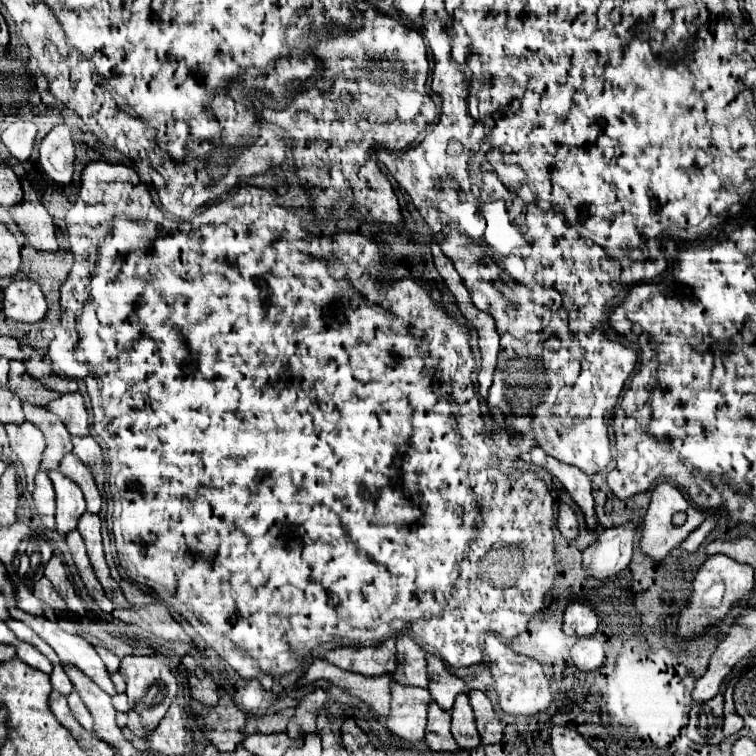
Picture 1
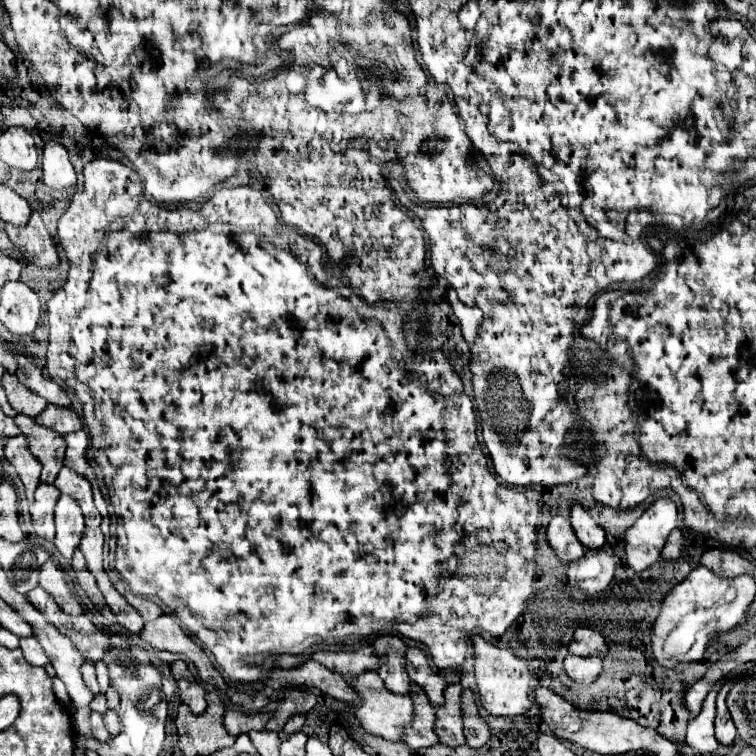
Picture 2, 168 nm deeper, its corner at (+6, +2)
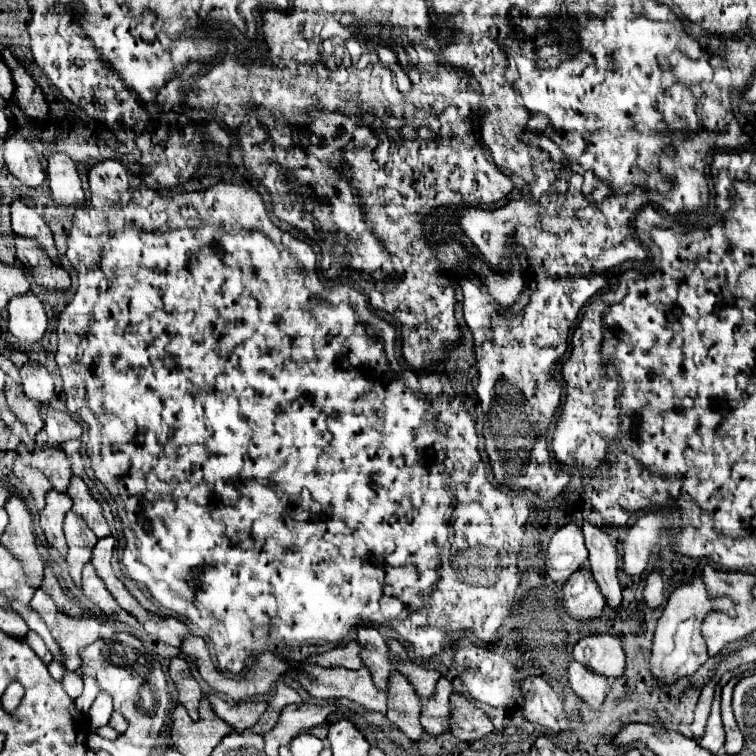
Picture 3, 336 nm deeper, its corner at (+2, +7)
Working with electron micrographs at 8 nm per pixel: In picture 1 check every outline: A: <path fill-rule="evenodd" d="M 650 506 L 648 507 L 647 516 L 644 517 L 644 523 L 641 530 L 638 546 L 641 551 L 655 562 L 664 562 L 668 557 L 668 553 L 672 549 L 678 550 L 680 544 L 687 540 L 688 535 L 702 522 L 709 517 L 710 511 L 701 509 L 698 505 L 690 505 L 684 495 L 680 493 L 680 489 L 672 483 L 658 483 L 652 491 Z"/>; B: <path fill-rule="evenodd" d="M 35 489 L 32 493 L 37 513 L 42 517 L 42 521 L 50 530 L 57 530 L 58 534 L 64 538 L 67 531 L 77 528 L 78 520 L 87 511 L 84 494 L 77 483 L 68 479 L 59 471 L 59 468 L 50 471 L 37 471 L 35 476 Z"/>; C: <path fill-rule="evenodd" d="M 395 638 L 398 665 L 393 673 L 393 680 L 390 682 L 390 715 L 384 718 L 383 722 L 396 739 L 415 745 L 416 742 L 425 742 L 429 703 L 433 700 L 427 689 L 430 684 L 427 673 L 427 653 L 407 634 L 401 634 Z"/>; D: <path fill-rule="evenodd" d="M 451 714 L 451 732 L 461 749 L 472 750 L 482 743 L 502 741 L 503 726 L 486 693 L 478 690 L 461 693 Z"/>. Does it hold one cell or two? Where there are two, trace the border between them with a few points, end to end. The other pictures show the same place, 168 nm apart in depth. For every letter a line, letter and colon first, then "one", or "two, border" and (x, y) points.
A: one
B: two, border (47, 472), (46, 474), (53, 487), (56, 503), (55, 529)
C: two, border (392, 680), (406, 685), (426, 688)
D: two, border (468, 694), (468, 701), (474, 714), (477, 733), (482, 742)

